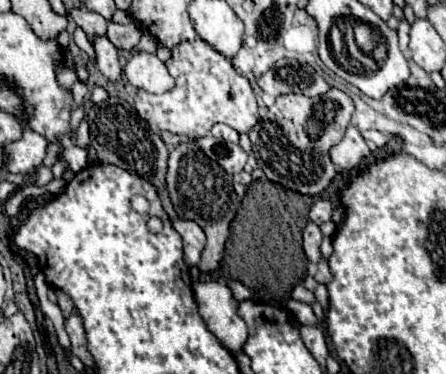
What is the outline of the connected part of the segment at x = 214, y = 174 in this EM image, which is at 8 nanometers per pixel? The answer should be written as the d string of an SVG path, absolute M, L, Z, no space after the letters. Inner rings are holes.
M181 141L171 153L169 153L169 171L167 171L167 189L169 197L173 201L173 207L179 215L179 219L193 219L199 223L199 227L207 235L205 249L201 253L199 271L207 273L219 267L219 261L223 257L223 247L229 237L229 223L235 217L235 211L239 207L239 199L233 191L231 175L221 169L215 161L211 161L197 141Z

